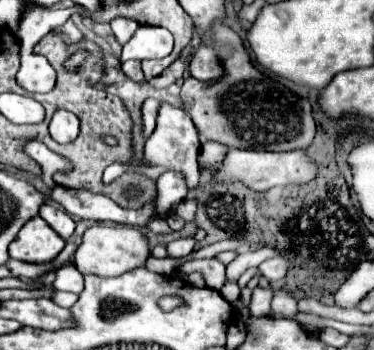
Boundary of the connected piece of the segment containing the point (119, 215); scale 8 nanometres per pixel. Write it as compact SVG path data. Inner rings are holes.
M56 187L50 199L54 199L54 203L64 207L70 215L80 217L80 219L114 221L114 223L138 225L138 227L146 225L152 219L152 211L154 211L154 203L144 205L138 211L122 209L110 197L94 195L94 193L86 193L86 191L80 191L80 197L78 197L78 191L64 189L64 187ZM84 195L88 195L88 199Z

